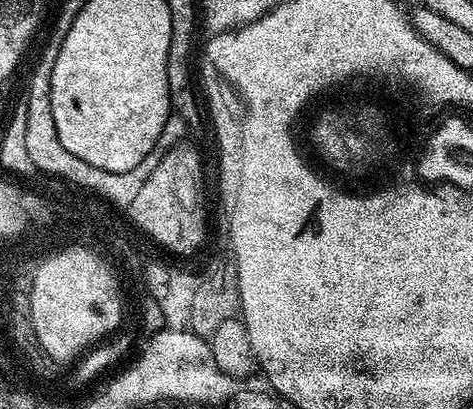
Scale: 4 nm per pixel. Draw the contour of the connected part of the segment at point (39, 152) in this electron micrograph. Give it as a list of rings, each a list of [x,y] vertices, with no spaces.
[[[47,33],[44,40],[44,49],[40,52],[40,61],[36,64],[36,69],[32,72],[32,77],[28,80],[28,97],[26,97],[26,139],[27,153],[37,173],[45,172],[48,176],[57,176],[60,180],[65,180],[68,184],[77,184],[84,188],[84,192],[91,194],[98,188],[98,178],[104,178],[104,170],[98,166],[90,166],[90,162],[82,162],[82,158],[77,158],[75,154],[70,154],[66,146],[62,146],[62,141],[58,138],[58,126],[54,126],[54,110],[52,109],[52,99],[50,90],[52,89],[52,71],[54,62],[58,62],[58,50],[62,50],[62,44],[56,44],[56,36]]]

